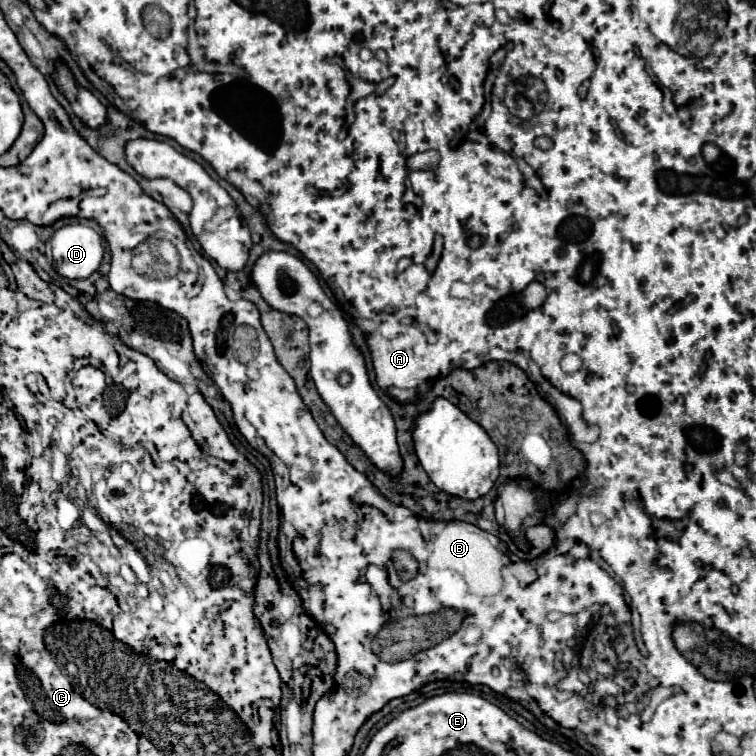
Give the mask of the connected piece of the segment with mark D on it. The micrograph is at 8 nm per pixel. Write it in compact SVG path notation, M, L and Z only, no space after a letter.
M68 224L54 232L50 238L52 264L60 276L66 278L88 278L98 270L104 244L102 236L82 224Z

